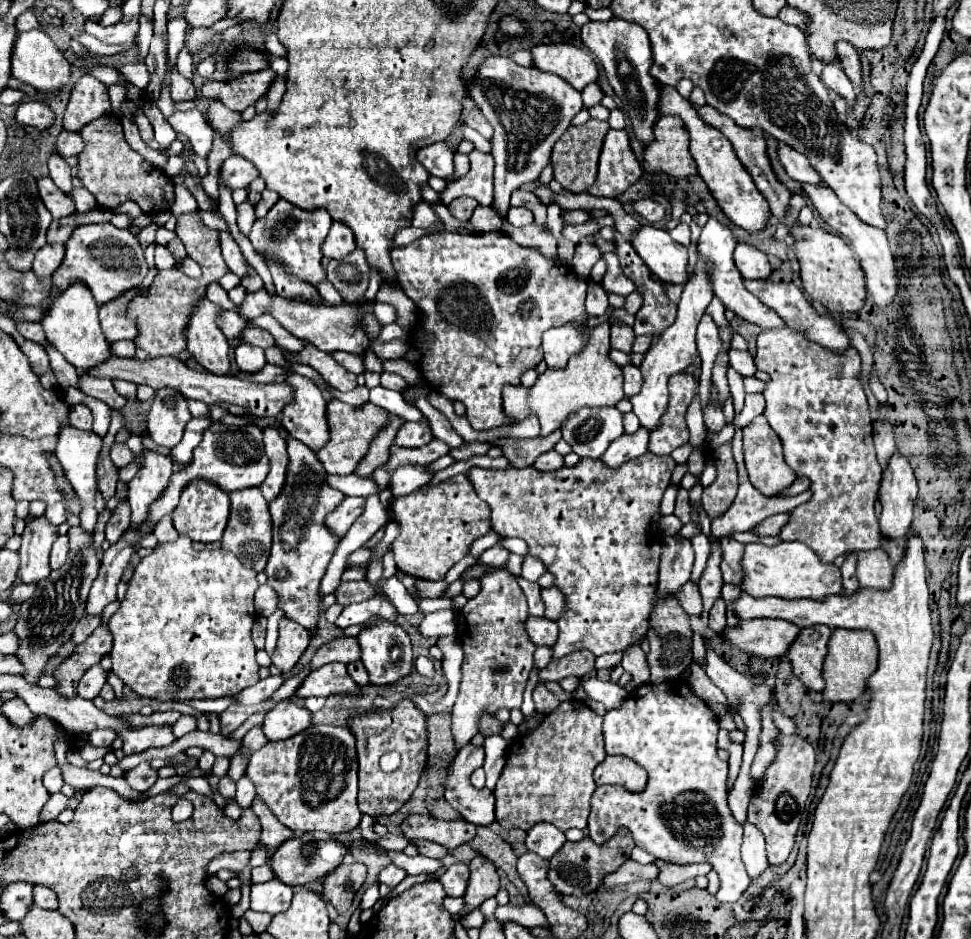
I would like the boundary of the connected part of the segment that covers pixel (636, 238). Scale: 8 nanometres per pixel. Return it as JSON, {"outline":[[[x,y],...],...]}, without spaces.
{"outline":[[[640,226],[632,232],[630,244],[660,280],[674,284],[686,282],[688,250],[674,242],[668,232],[654,226]]]}

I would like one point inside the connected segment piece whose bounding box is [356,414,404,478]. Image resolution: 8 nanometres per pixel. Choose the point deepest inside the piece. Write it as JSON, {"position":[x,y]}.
{"position":[377,453]}

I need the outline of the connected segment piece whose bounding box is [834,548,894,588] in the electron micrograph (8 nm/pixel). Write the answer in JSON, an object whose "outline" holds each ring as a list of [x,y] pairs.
{"outline":[[[882,548],[874,550],[862,550],[862,552],[846,552],[834,560],[836,566],[842,566],[848,554],[856,554],[858,566],[856,566],[856,576],[860,580],[860,586],[872,586],[872,588],[888,588],[894,566],[888,560],[888,554]]]}

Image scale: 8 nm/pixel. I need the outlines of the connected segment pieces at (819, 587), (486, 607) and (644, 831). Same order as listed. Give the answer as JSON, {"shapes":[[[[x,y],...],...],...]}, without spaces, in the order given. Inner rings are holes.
{"shapes":[[[[752,542],[744,546],[744,556],[740,560],[742,566],[742,582],[738,584],[742,592],[754,598],[778,596],[778,598],[826,598],[830,594],[842,592],[840,570],[834,564],[822,564],[818,556],[800,542],[780,542],[776,546],[764,546],[760,542]]],[[[500,536],[498,544],[488,548],[478,564],[486,564],[492,570],[480,580],[478,596],[470,598],[458,612],[458,640],[462,640],[462,680],[458,700],[452,706],[452,742],[456,750],[466,746],[478,732],[482,714],[494,716],[500,708],[520,708],[522,692],[528,682],[528,674],[534,666],[536,646],[530,642],[524,630],[528,618],[526,596],[512,572],[506,570],[510,552],[502,546],[506,538]]],[[[670,680],[662,684],[644,684],[628,694],[618,710],[604,716],[604,748],[606,754],[622,754],[638,762],[648,772],[644,792],[634,794],[622,786],[598,786],[592,794],[592,808],[588,816],[588,836],[596,844],[604,844],[620,826],[626,826],[638,848],[672,864],[704,864],[708,862],[720,878],[716,898],[720,902],[736,902],[750,886],[750,876],[740,860],[742,826],[734,820],[726,794],[728,794],[728,762],[718,756],[718,716],[710,706],[700,700],[686,680]]]]}

